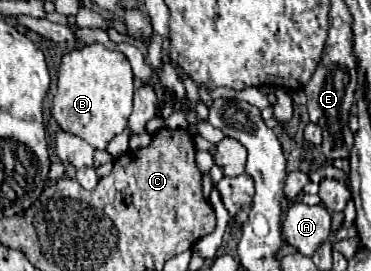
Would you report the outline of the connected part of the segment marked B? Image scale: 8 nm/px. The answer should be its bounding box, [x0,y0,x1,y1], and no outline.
[52,44,134,150]

